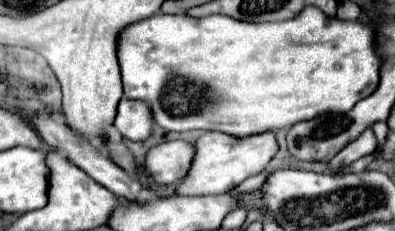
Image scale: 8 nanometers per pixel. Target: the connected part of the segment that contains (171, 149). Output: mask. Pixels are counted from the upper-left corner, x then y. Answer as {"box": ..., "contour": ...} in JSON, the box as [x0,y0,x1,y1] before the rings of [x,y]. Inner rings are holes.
{"box":[143,140,195,186],"contour":[[[183,140],[159,144],[157,148],[151,148],[147,152],[143,170],[157,186],[175,184],[177,180],[185,178],[193,152],[195,152],[193,144],[183,142]]]}

